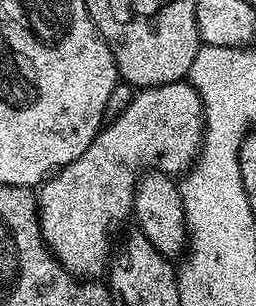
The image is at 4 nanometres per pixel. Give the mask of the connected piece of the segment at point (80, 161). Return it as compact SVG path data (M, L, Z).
M186 80L168 85L154 85L152 89L141 89L136 97L116 115L108 120L99 134L73 159L73 163L51 174L37 189L39 207L39 230L43 242L73 276L80 279L99 279L106 274L113 256L111 232L115 225L130 218L135 203L135 187L142 174L158 171L168 175L186 174L199 155L203 145L203 104L201 95Z

